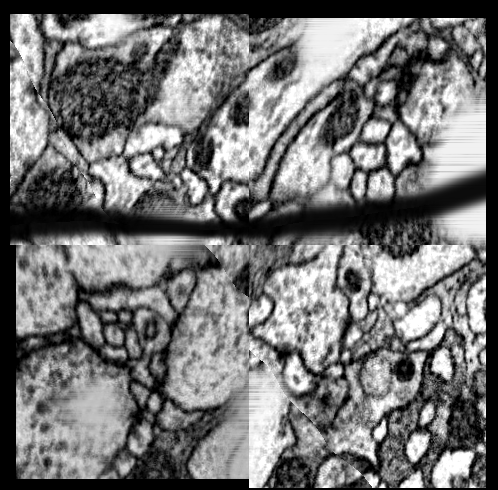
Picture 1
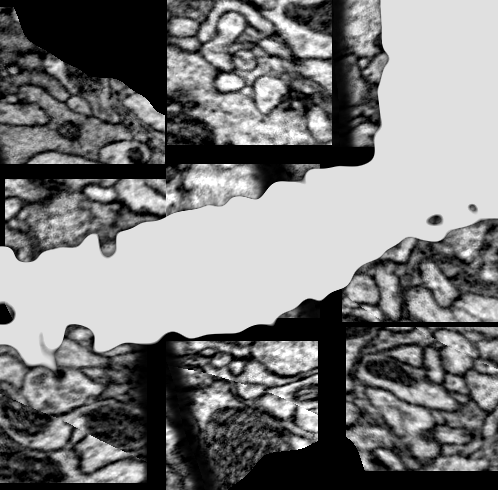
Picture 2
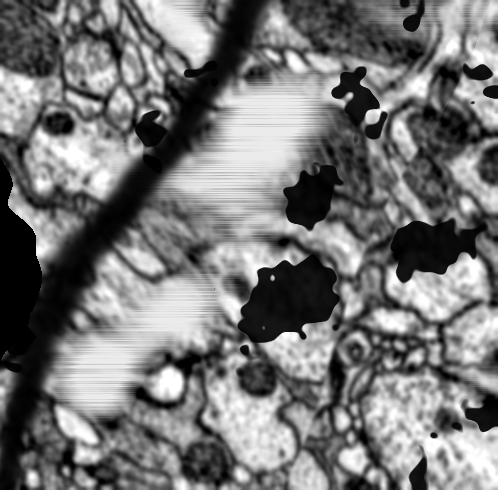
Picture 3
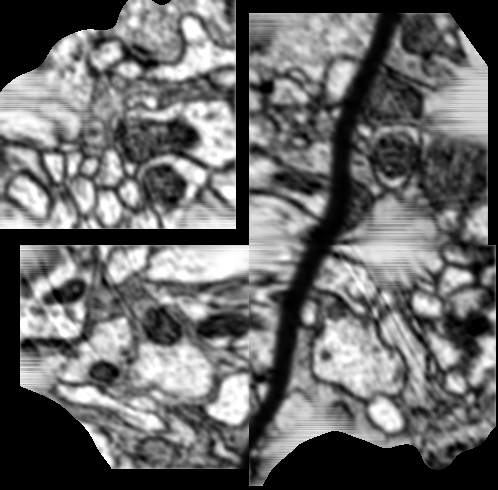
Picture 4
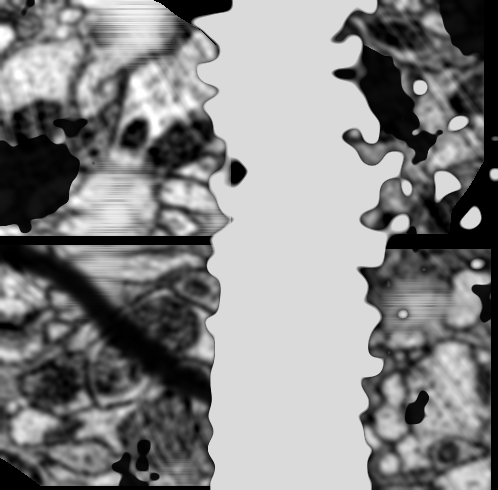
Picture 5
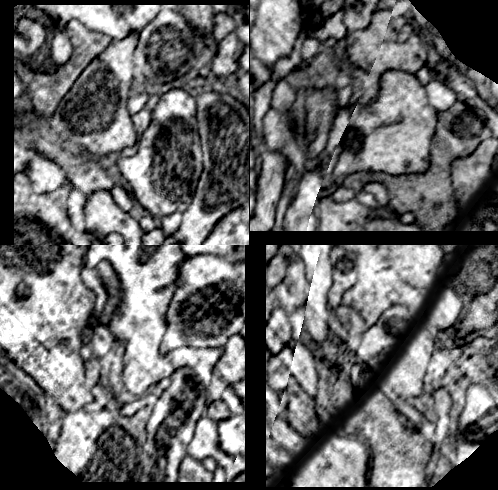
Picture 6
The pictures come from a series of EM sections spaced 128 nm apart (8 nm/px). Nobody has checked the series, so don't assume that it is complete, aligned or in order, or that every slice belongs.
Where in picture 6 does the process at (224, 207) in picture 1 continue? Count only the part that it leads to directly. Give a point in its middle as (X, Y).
(214, 301)

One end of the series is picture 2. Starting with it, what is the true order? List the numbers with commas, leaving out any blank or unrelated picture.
2, 4, 5, 6, 3, 1

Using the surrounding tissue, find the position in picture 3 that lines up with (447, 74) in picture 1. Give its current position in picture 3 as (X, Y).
(85, 36)

